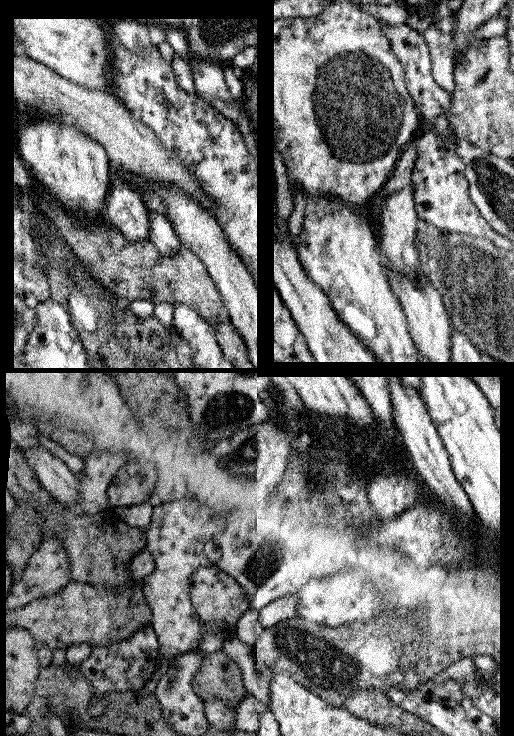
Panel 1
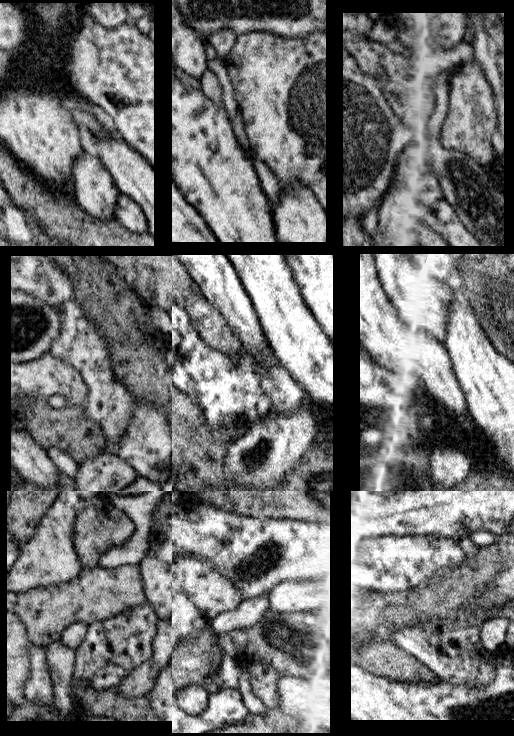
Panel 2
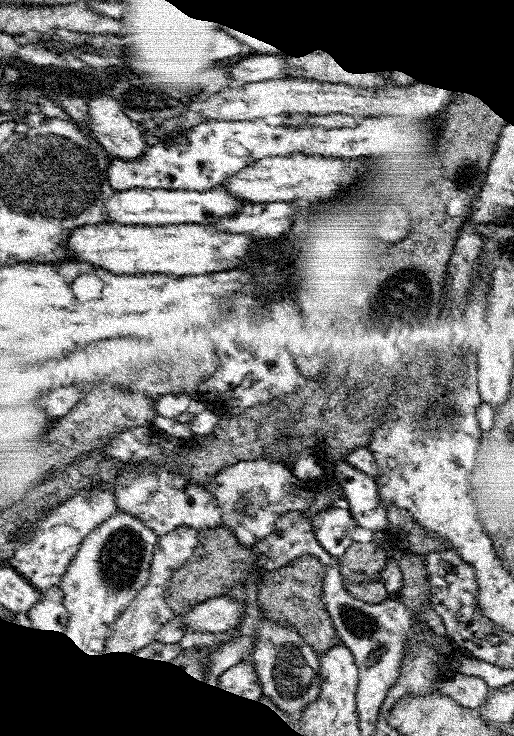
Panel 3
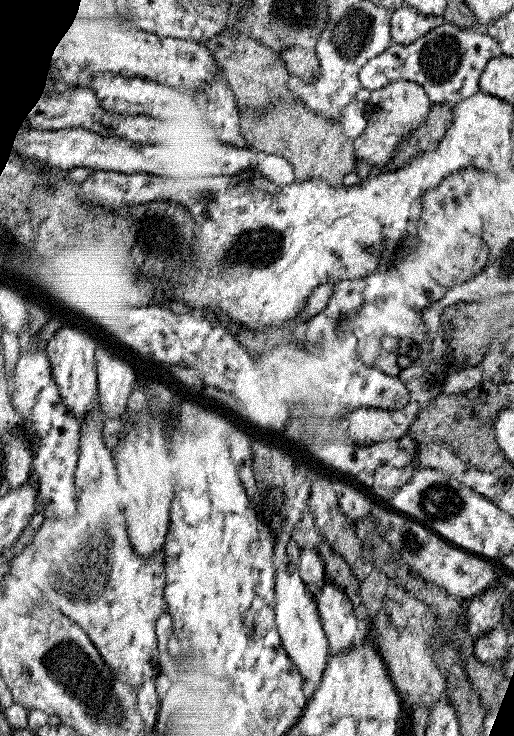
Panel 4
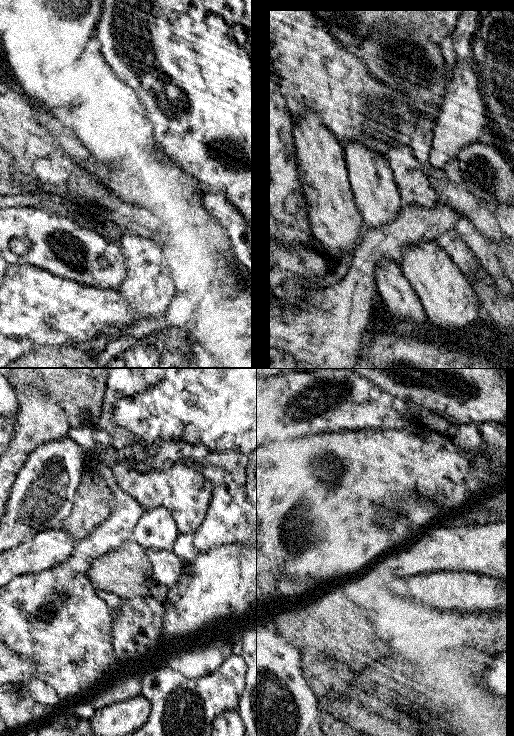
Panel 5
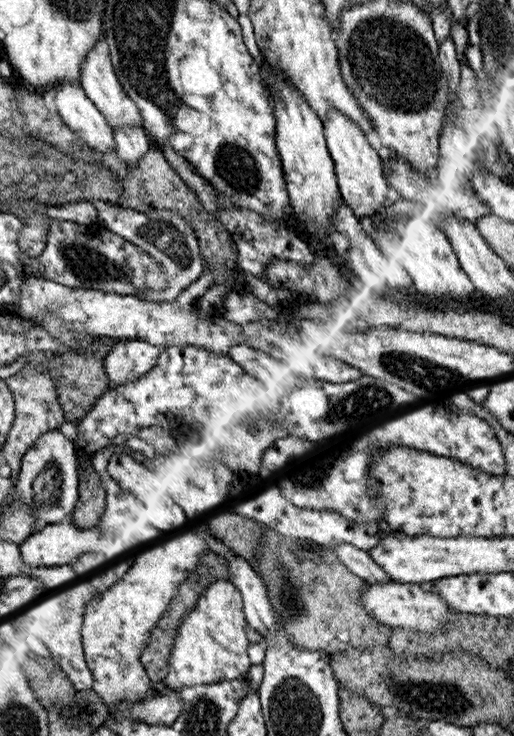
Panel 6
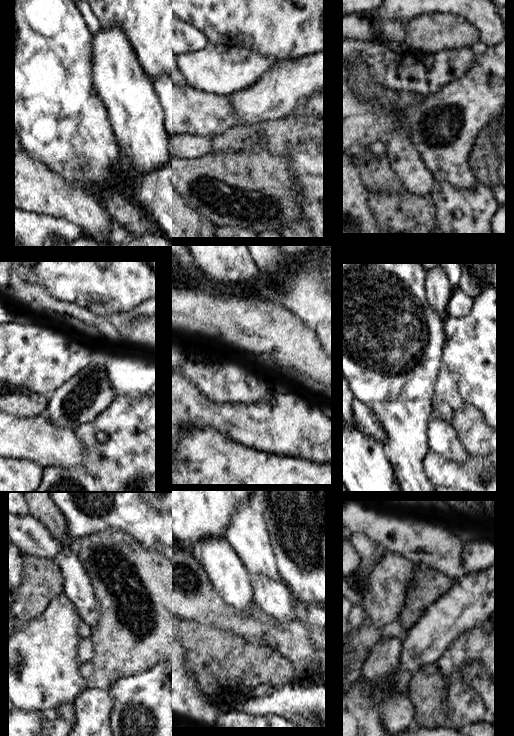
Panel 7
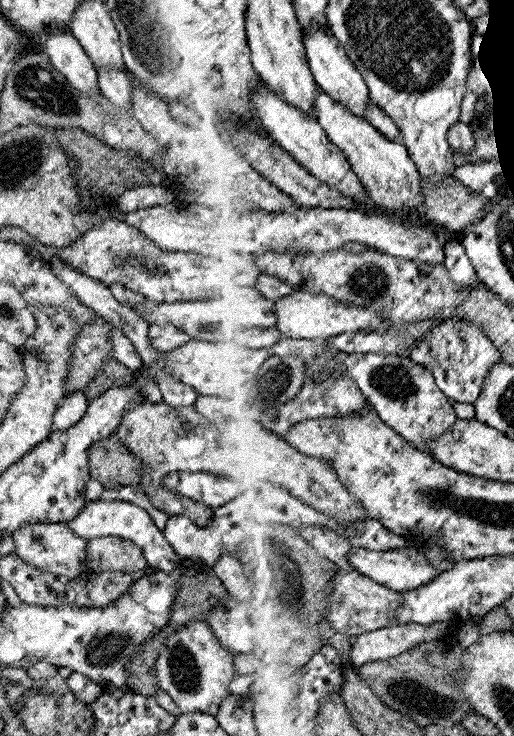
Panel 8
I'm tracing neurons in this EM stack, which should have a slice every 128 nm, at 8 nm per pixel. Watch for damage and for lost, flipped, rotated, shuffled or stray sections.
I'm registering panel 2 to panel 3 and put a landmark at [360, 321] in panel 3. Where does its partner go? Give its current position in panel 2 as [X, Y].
[365, 470]

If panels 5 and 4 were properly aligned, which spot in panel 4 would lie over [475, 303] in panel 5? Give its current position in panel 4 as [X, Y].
[42, 355]

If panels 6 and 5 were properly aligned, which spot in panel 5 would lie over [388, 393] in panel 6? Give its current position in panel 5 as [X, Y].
[366, 387]

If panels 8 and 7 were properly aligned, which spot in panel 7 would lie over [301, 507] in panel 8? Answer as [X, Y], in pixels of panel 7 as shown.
[145, 505]

